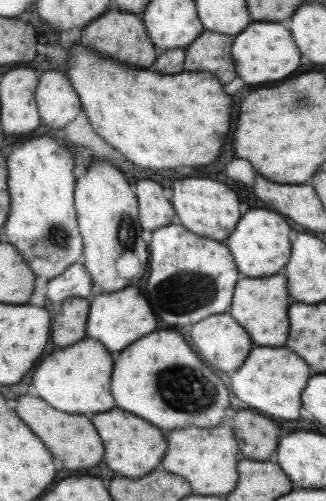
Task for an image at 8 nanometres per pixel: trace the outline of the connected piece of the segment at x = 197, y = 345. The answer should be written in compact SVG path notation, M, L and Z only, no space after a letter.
M230 314L206 316L190 328L188 341L194 352L205 362L222 372L236 370L250 352L250 338Z

